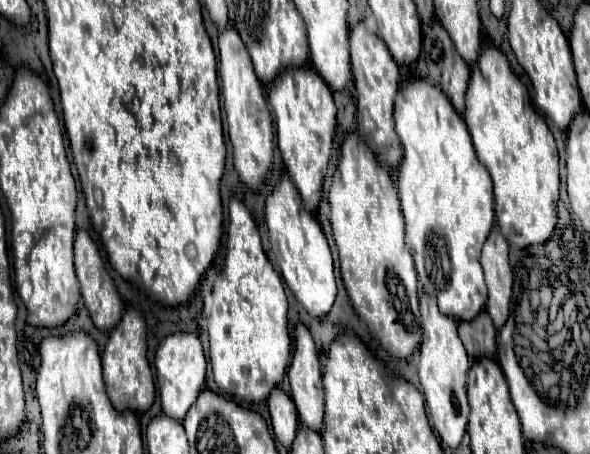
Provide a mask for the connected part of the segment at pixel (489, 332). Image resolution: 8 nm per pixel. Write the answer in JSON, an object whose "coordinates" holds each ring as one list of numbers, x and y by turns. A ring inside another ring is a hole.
{"coordinates":[[481,312,477,316,477,320,473,320,473,324,459,322,459,336,461,336,463,346,471,358,495,354,497,330,493,328,493,324,485,312]]}

